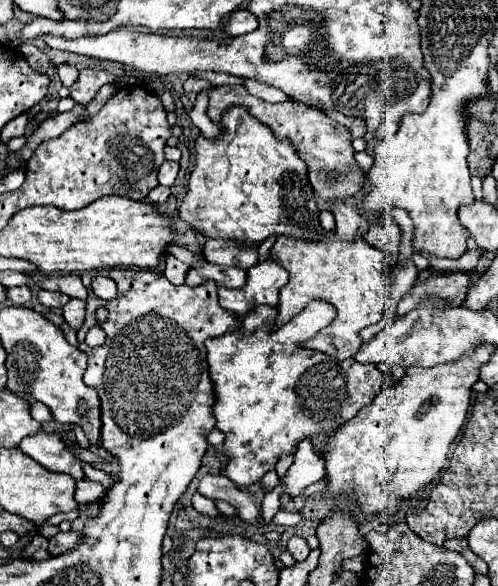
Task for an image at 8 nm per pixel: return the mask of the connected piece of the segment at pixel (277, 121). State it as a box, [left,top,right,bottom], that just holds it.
[208,84,364,202]

